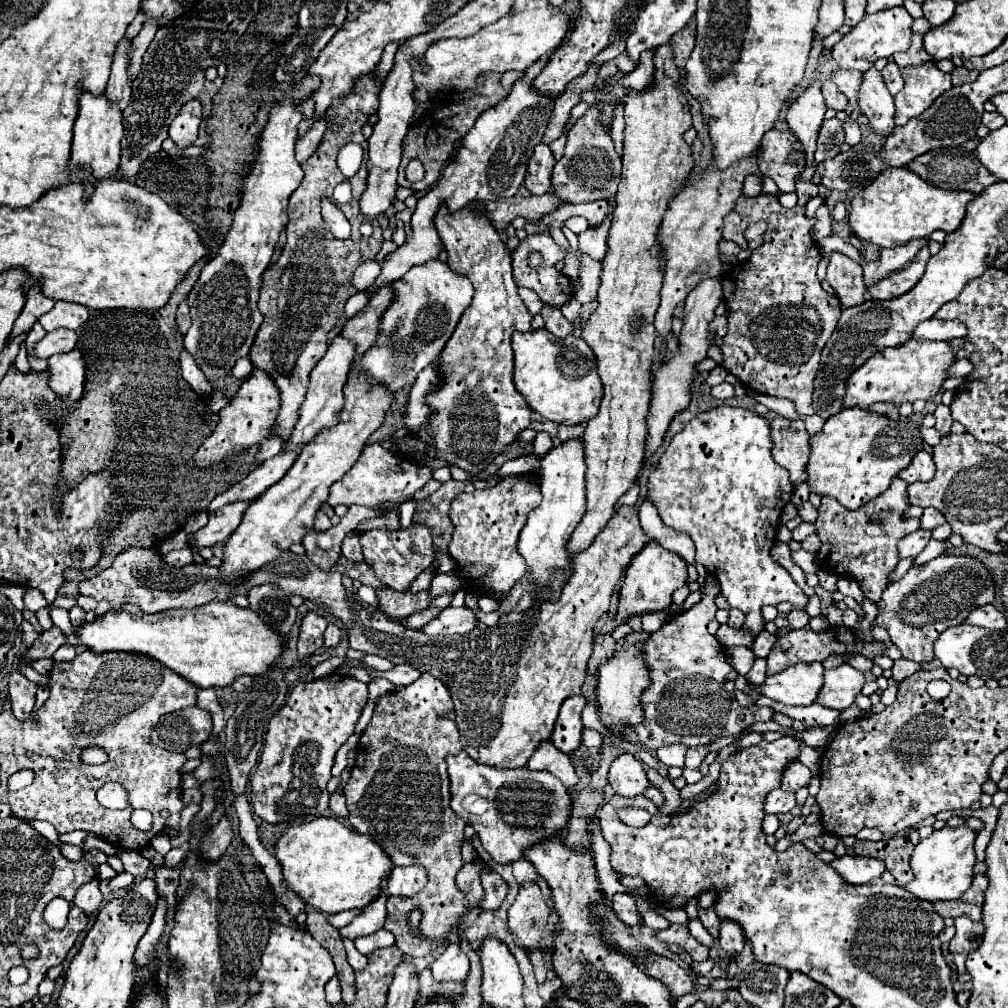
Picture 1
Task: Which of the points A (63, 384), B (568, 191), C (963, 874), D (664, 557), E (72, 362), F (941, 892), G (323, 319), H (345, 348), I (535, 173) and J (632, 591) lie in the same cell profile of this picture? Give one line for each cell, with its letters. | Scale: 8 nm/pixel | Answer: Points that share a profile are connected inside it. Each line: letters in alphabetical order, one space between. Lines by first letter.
A E
B
C F
D J
G
H
I

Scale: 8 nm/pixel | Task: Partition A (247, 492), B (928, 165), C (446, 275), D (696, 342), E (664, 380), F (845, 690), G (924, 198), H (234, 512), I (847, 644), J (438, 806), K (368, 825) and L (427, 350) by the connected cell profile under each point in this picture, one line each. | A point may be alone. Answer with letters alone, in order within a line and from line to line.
A
B
C L
D E
F
G
H
I
J K

